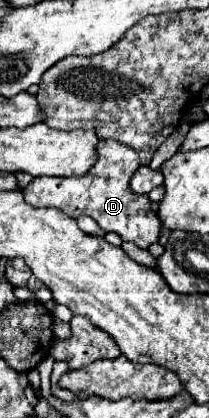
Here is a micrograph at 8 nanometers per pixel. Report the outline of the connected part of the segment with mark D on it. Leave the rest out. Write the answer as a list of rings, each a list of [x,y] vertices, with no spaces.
[[[102,139],[98,143],[98,163],[82,177],[36,177],[22,193],[32,207],[56,207],[70,217],[88,215],[106,233],[114,231],[122,241],[132,241],[142,249],[148,249],[158,241],[160,219],[150,209],[146,195],[134,195],[130,191],[130,177],[140,167],[138,153],[120,141]]]

